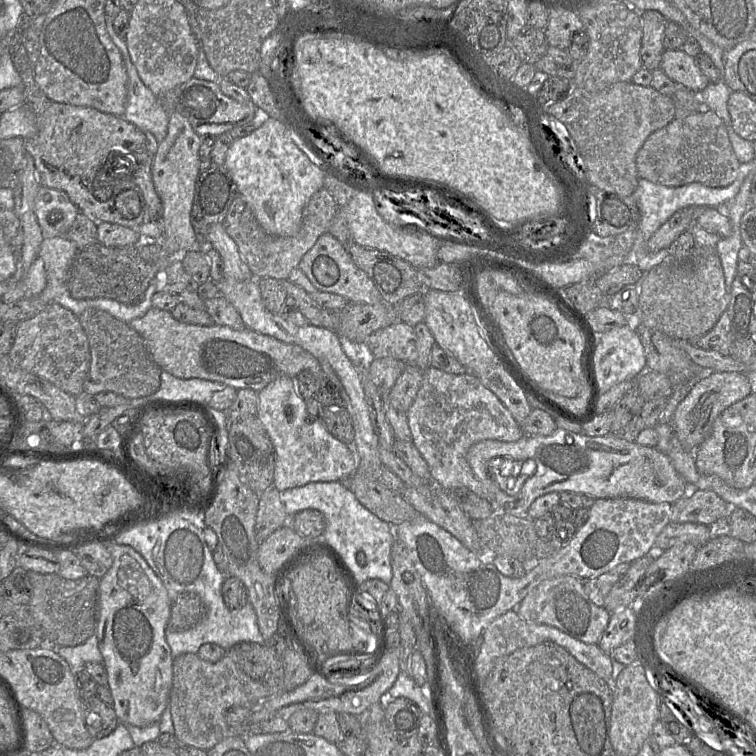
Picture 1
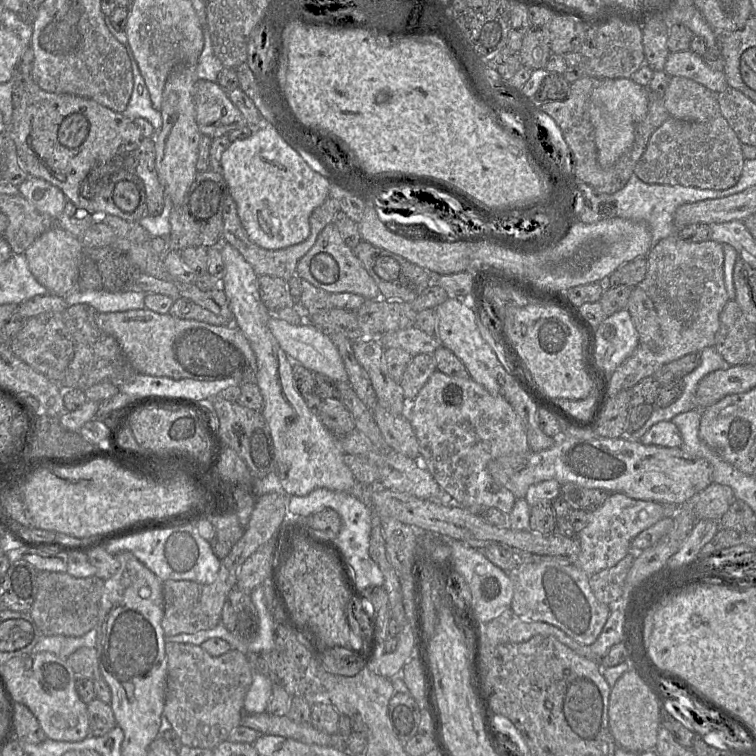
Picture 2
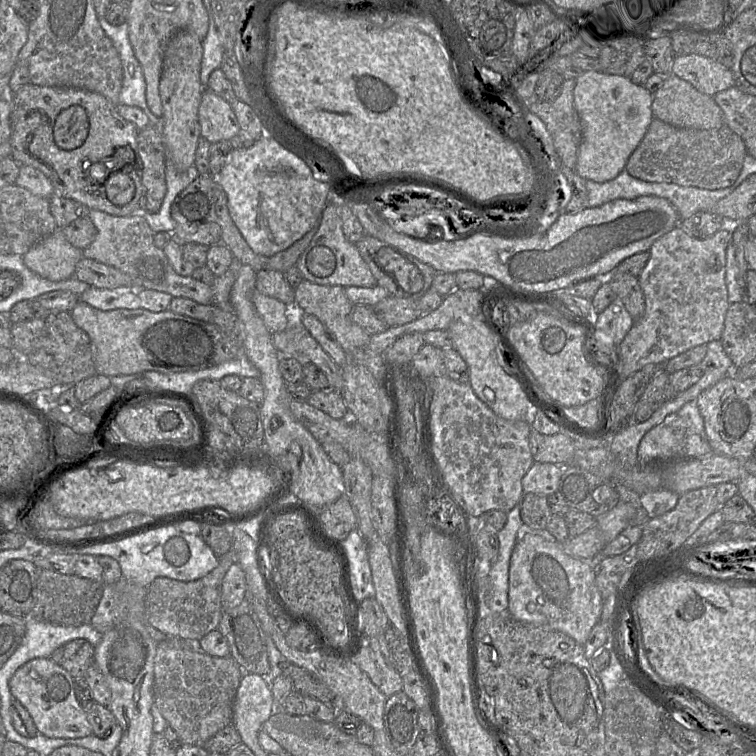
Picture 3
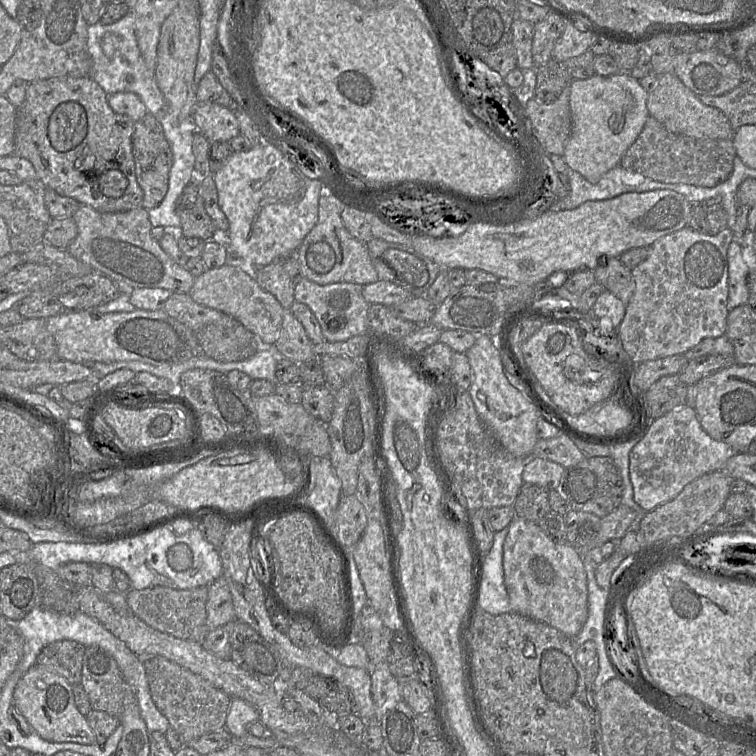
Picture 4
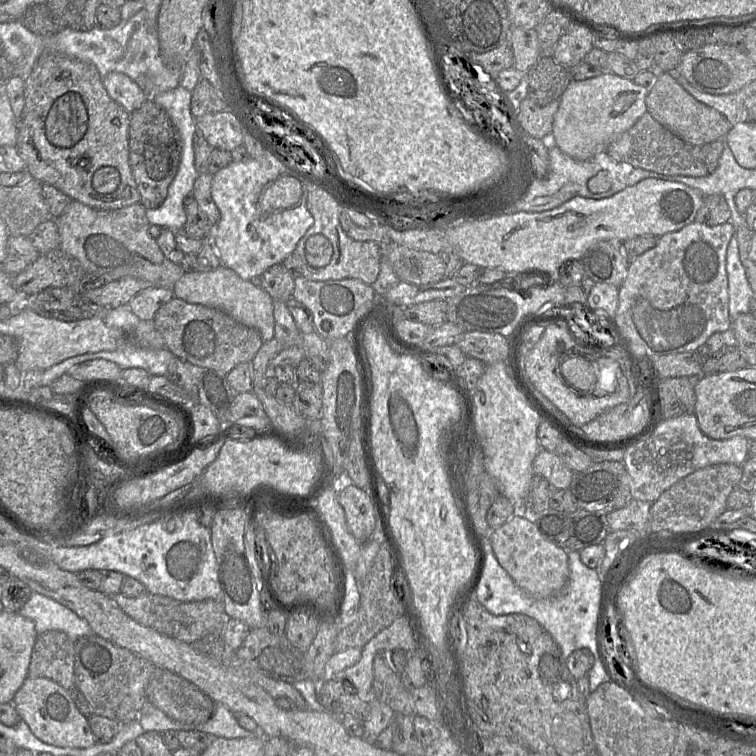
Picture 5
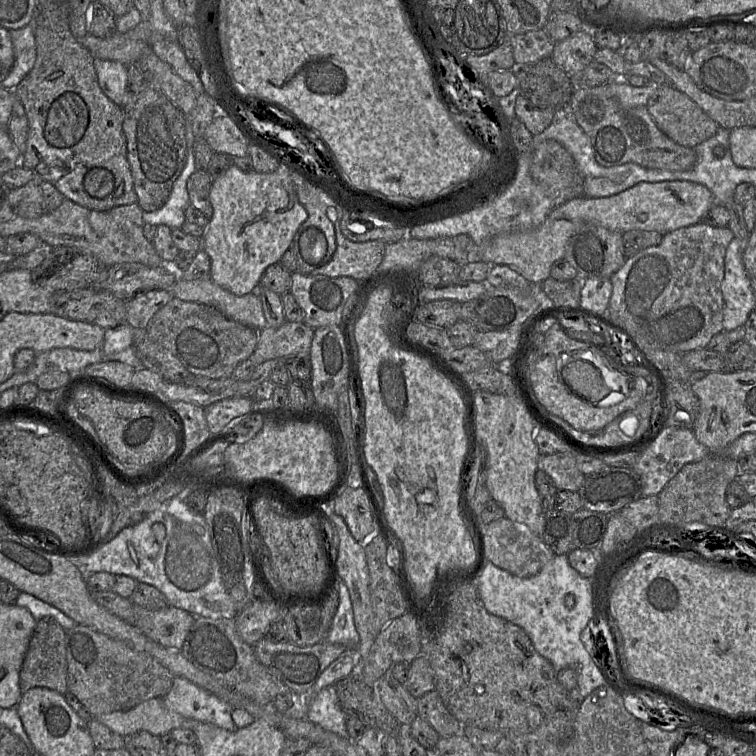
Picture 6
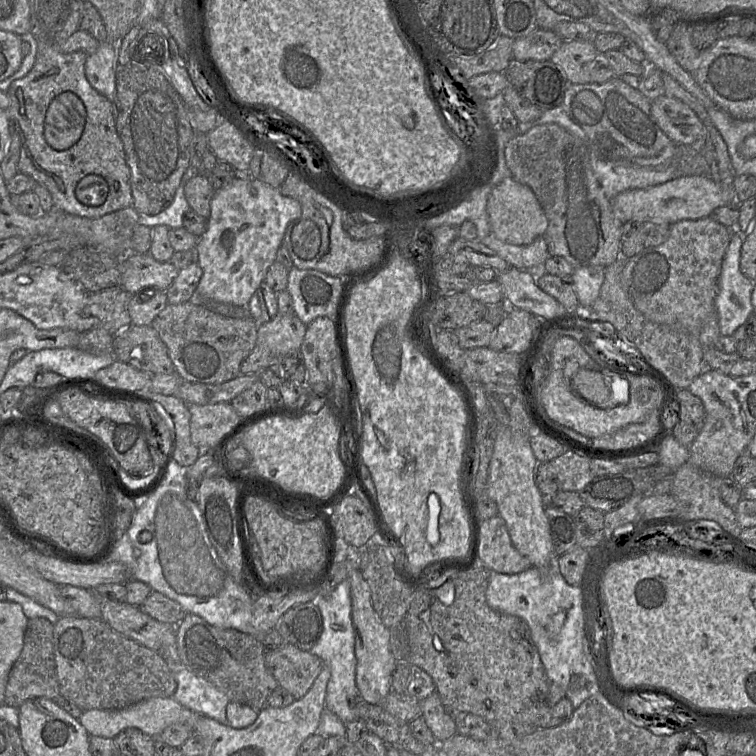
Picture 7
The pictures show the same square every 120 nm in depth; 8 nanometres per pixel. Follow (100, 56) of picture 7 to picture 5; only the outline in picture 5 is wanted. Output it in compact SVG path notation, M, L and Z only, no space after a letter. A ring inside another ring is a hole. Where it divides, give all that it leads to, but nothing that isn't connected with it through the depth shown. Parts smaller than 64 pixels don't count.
M110 72L103 81L111 98L129 113L140 108L149 98L136 81L122 72Z

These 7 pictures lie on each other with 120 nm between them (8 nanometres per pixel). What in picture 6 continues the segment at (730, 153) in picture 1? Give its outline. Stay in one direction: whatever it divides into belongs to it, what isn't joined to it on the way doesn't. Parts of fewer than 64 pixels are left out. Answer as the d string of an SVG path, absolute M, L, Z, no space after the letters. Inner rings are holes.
M610 80L595 87L575 87L569 108L591 141L596 161L604 167L635 163L649 169L690 171L697 162L693 148L675 143L656 126L646 106L623 108L614 96Z

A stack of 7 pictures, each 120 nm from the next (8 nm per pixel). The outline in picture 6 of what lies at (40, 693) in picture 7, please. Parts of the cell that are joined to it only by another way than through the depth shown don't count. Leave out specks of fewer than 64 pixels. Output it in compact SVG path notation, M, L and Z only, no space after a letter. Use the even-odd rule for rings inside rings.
M52 617L37 621L19 675L21 692L43 687L64 695L67 691L66 631Z

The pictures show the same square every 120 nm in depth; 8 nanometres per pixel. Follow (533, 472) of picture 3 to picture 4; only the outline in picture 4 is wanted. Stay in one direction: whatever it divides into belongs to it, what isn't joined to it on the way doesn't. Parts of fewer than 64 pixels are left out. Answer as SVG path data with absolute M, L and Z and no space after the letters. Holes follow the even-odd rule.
M532 454L526 458L522 479L525 483L538 485L550 491L557 489L564 472L565 468L562 465Z

